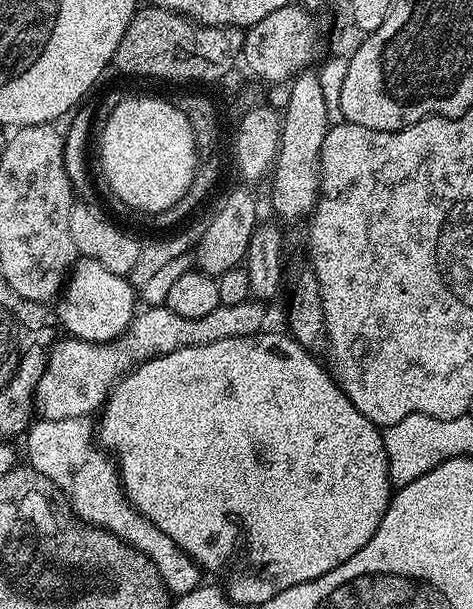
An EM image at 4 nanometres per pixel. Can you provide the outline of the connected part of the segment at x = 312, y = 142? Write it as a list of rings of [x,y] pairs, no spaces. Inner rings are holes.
[[[315,70],[301,71],[291,80],[288,92],[290,101],[282,112],[280,147],[270,178],[272,207],[286,222],[292,223],[295,219],[311,216],[320,197],[320,150],[330,126],[330,112],[326,109],[320,77]]]

